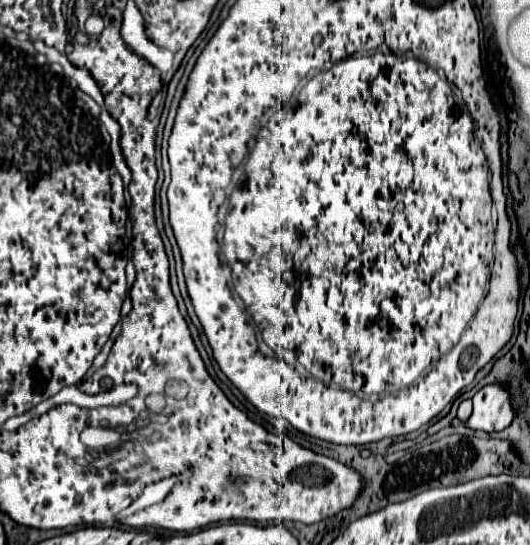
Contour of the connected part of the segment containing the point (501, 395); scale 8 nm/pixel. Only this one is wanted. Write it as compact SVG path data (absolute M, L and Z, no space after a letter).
M488 384L474 396L474 412L468 422L454 420L454 426L464 424L472 430L484 430L484 432L498 432L508 428L508 424L514 420L512 410L512 396L508 396L508 388L504 384Z

